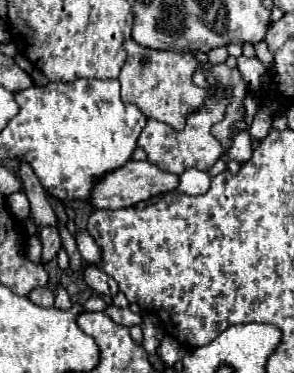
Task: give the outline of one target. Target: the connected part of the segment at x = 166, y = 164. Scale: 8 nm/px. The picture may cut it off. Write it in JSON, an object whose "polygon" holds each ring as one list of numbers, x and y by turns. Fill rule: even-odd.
{"polygon":[[208,99,204,109,190,115,184,131,174,131,170,125,160,123,160,121,148,121,142,135,138,137,138,145,142,149,146,149,148,161,158,165,164,171,170,171,176,175,184,173,190,167,200,169,200,171,208,171,222,157,222,147,220,147,218,139,210,133,210,127,220,121,220,111,226,109,226,103,228,103,228,99,224,99,224,101]]}

